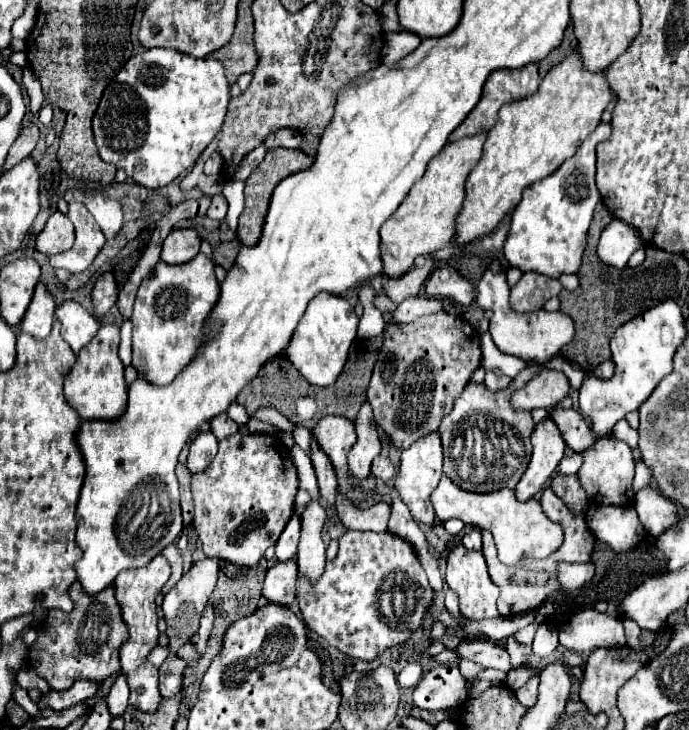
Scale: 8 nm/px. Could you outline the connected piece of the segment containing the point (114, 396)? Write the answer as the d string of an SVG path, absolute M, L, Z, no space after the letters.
M114 323L102 325L96 337L90 341L90 345L78 353L76 365L66 377L64 395L82 419L108 421L126 409L128 385L124 381L124 365L118 357L118 345L120 345L120 327Z

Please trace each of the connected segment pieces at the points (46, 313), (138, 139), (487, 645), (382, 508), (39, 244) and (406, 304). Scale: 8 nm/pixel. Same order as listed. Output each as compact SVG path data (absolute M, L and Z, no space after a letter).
M38 283L32 303L30 303L24 319L18 325L18 331L28 333L34 339L46 339L52 331L54 307L56 307L56 303L54 303L50 291L46 289L44 283Z
M156 47L156 49L146 49L140 51L138 55L134 55L122 69L120 73L114 77L114 81L110 81L110 85L104 89L104 95L100 99L98 111L94 113L92 119L92 131L94 131L94 141L98 147L98 155L106 161L106 163L114 163L116 169L124 169L128 179L132 179L138 185L144 185L146 189L160 189L166 187L168 183L172 183L182 171L186 171L188 167L192 167L198 159L198 155L208 147L208 143L216 137L216 133L220 131L222 123L224 123L224 115L228 111L228 103L230 103L230 85L226 81L224 75L224 67L222 63L218 63L216 59L196 59L192 55L186 53L178 53L174 49L164 49L164 47Z
M464 641L458 647L458 655L462 659L470 659L482 667L490 669L500 669L500 671L510 671L510 655L504 647L494 645L492 641Z
M338 493L336 509L346 529L362 529L362 531L368 529L368 531L378 531L378 533L384 533L388 529L390 505L384 501L378 501L366 509L356 509Z
M54 211L42 233L36 237L36 249L44 255L54 255L70 249L72 243L74 243L74 227L68 215Z
M412 295L412 297L404 299L404 301L396 307L392 321L398 321L398 323L410 323L410 321L422 317L422 315L436 313L436 311L442 311L442 309L444 309L442 299L432 299L432 297Z

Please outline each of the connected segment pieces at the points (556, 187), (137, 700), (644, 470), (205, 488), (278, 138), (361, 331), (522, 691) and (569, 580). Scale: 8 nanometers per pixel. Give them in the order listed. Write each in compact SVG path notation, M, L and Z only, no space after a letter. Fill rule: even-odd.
M600 123L578 147L576 155L560 165L546 181L526 187L522 201L512 211L510 233L504 243L504 257L520 271L538 271L550 277L576 273L586 247L594 207L600 203L596 189L596 145L612 135L610 123Z
M156 555L148 565L138 569L122 571L116 577L116 599L122 607L122 617L128 625L128 641L120 647L120 665L123 675L130 675L130 703L136 705L142 711L156 711L160 703L160 691L158 691L158 667L146 663L146 655L158 645L158 613L156 613L156 595L162 591L166 581L170 579L170 565L166 563L166 557Z
M640 457L638 461L636 461L636 477L634 477L634 485L632 485L632 489L634 489L634 493L638 493L640 489L644 489L644 487L648 487L652 483L652 469L644 463L644 459Z
M234 433L220 441L218 453L212 459L212 463L192 475L192 495L194 495L194 529L202 541L204 553L208 557L218 557L234 565L254 567L262 557L264 551L272 545L276 545L282 529L286 527L294 497L298 491L298 479L296 469L290 461L288 447L272 433Z
M280 129L274 133L269 134L263 144L267 149L273 149L278 147L288 149L298 149L302 142L302 135L291 129Z
M374 303L362 305L362 307L364 307L364 315L362 315L360 325L358 325L358 337L360 339L374 339L384 331L386 321L384 321L382 313L374 307Z
M532 677L526 685L522 685L516 691L516 699L524 705L524 707L532 707L538 699L538 677Z
M560 561L556 567L556 579L564 591L578 591L592 581L596 573L594 563L566 563Z

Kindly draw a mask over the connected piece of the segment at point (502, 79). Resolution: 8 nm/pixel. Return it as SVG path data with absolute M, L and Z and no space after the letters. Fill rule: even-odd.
M528 63L526 67L522 69L496 69L488 75L486 83L484 83L484 91L482 91L482 97L478 101L478 105L470 111L470 115L464 119L464 123L452 133L450 141L458 141L462 137L468 137L468 135L476 135L476 133L482 133L482 131L488 131L494 127L494 123L498 121L498 111L504 103L510 103L514 99L522 99L522 97L528 97L532 95L540 85L540 75L538 75L538 63Z

